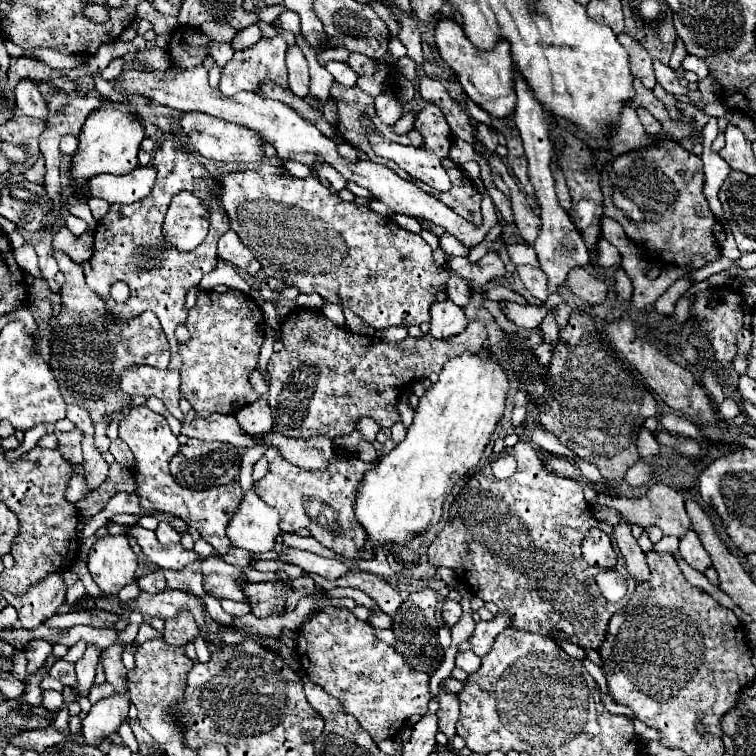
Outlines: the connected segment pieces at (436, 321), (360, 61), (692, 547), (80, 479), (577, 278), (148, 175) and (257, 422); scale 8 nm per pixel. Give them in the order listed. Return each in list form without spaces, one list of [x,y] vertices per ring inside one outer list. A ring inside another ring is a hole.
[[[450,300],[434,302],[430,308],[430,334],[434,338],[450,338],[454,334],[464,332],[468,320],[464,310]]]
[[[360,54],[350,56],[350,68],[356,70],[357,76],[373,76],[376,73],[377,61]]]
[[[688,530],[684,536],[680,536],[680,554],[698,572],[704,572],[704,568],[708,568],[712,564],[708,552],[704,550],[704,546],[698,540],[694,530]]]
[[[74,474],[74,478],[72,478],[70,484],[68,484],[68,494],[66,494],[66,498],[68,498],[70,502],[78,502],[80,498],[84,498],[84,494],[86,494],[86,480],[84,480],[84,476]]]
[[[574,268],[574,272],[568,272],[568,286],[570,292],[576,294],[580,300],[592,304],[602,304],[608,296],[608,284],[592,274],[588,274],[584,268]]]
[[[138,166],[136,170],[122,176],[92,176],[86,182],[86,190],[88,198],[102,198],[108,204],[134,204],[152,192],[154,180],[156,170],[152,166]]]
[[[258,398],[256,402],[240,408],[236,412],[236,416],[238,416],[242,430],[252,438],[272,432],[272,414],[270,414],[268,402],[264,398]]]

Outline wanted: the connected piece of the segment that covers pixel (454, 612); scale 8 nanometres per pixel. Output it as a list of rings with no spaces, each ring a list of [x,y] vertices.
[[[446,600],[444,606],[442,606],[442,616],[444,616],[446,624],[454,626],[462,618],[462,606],[458,602],[454,602],[454,600]]]

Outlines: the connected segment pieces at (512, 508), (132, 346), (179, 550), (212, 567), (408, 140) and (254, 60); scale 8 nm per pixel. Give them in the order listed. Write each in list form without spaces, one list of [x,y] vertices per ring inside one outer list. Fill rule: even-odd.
[[[520,440],[515,446],[507,447],[503,453],[517,460],[514,476],[506,481],[497,480],[492,476],[491,463],[487,462],[478,473],[470,477],[466,485],[469,490],[462,492],[458,502],[454,502],[448,524],[428,548],[430,564],[452,568],[460,582],[470,586],[472,594],[484,602],[494,602],[500,612],[512,614],[514,628],[558,640],[570,640],[580,648],[596,650],[604,638],[608,620],[614,612],[626,606],[636,588],[636,582],[632,582],[628,584],[628,594],[620,602],[606,602],[594,582],[594,574],[602,572],[602,568],[590,566],[582,558],[582,540],[590,528],[600,528],[610,538],[614,529],[592,516],[592,510],[584,500],[582,486],[576,480],[546,470],[540,454],[528,442]]]
[[[54,250],[52,256],[56,258],[58,268],[66,280],[60,288],[62,310],[58,316],[58,324],[52,326],[52,360],[48,364],[56,374],[66,404],[76,402],[90,412],[96,428],[94,446],[96,450],[106,452],[110,446],[110,438],[106,436],[106,424],[110,420],[108,414],[122,410],[132,402],[131,396],[120,392],[116,384],[117,377],[132,364],[167,368],[171,357],[169,342],[160,328],[158,318],[152,312],[142,312],[128,324],[110,322],[104,302],[86,286],[82,266],[72,262],[60,250]]]
[[[134,526],[128,530],[130,536],[136,538],[142,552],[158,566],[158,568],[170,568],[170,570],[182,570],[184,566],[192,562],[200,562],[200,556],[194,550],[184,550],[182,544],[160,544],[156,534],[152,530],[146,530],[142,526]]]
[[[206,558],[202,560],[202,578],[204,578],[204,590],[216,598],[230,598],[230,600],[246,600],[244,592],[240,592],[240,586],[236,582],[242,582],[240,570],[226,564],[222,558]]]
[[[412,128],[406,134],[396,134],[396,142],[398,144],[412,144],[412,146],[422,146],[422,136],[416,128]]]
[[[276,36],[276,38],[262,37],[256,44],[246,48],[246,50],[236,50],[234,58],[226,64],[226,68],[222,70],[222,80],[220,80],[220,92],[224,96],[234,96],[242,90],[254,92],[258,94],[260,88],[264,86],[266,80],[272,80],[276,86],[280,88],[290,88],[288,86],[288,72],[286,72],[286,62],[284,62],[284,54],[286,54],[286,40],[284,36]]]

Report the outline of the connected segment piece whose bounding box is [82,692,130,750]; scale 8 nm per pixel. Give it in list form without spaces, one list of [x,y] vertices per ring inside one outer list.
[[[114,692],[112,696],[92,704],[86,720],[82,722],[84,736],[88,736],[88,744],[106,750],[106,736],[116,732],[116,728],[124,722],[124,718],[128,716],[128,706],[128,692]]]

